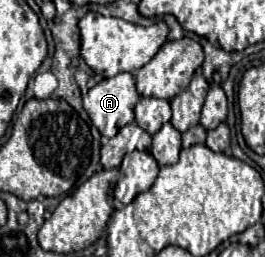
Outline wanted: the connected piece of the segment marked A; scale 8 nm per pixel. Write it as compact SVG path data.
M121 72L95 84L83 98L83 108L95 128L103 136L111 138L119 128L133 122L133 108L139 98L133 76L129 72Z

